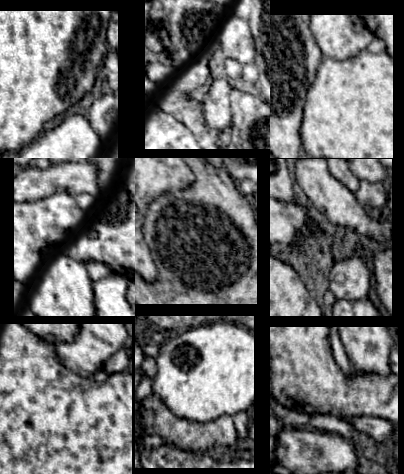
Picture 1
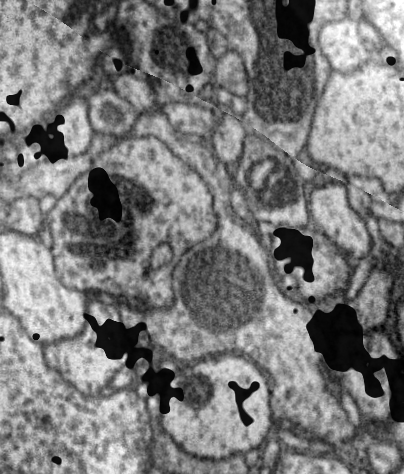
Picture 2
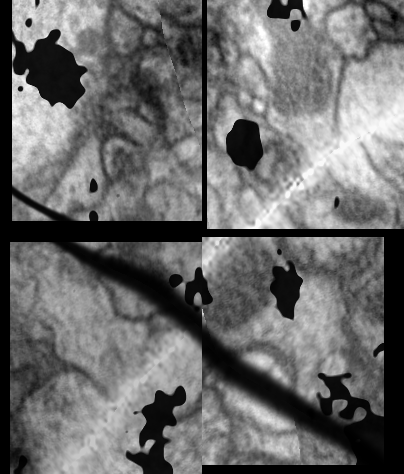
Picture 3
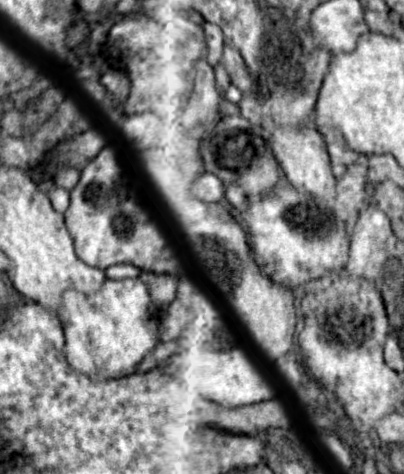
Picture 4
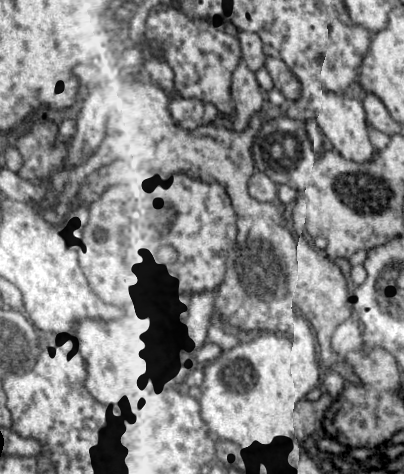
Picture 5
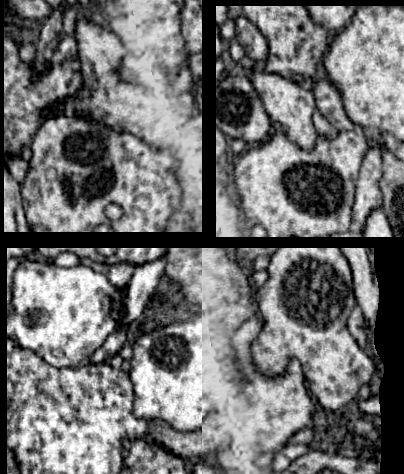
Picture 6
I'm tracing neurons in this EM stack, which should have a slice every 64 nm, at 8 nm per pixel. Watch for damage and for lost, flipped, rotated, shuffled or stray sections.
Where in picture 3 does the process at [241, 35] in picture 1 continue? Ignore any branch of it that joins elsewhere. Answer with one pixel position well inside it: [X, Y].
[248, 74]

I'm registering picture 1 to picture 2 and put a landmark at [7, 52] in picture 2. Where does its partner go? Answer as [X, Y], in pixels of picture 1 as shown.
[0, 61]

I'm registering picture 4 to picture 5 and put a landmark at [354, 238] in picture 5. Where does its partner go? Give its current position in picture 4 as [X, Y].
[300, 269]

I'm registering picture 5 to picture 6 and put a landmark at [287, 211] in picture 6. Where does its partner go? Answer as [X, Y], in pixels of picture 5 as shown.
[342, 218]

